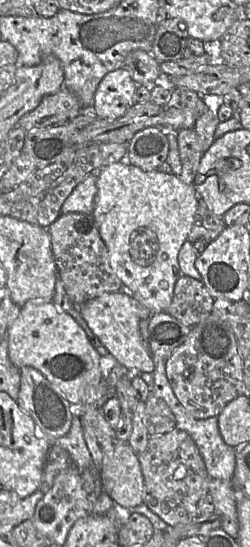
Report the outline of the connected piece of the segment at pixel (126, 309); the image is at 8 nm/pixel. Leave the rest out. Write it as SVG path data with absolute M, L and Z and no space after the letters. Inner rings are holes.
M121 291L105 293L91 299L80 306L79 311L92 333L119 364L130 372L152 373L155 370L155 363L141 336L138 304L140 303L127 291Z

